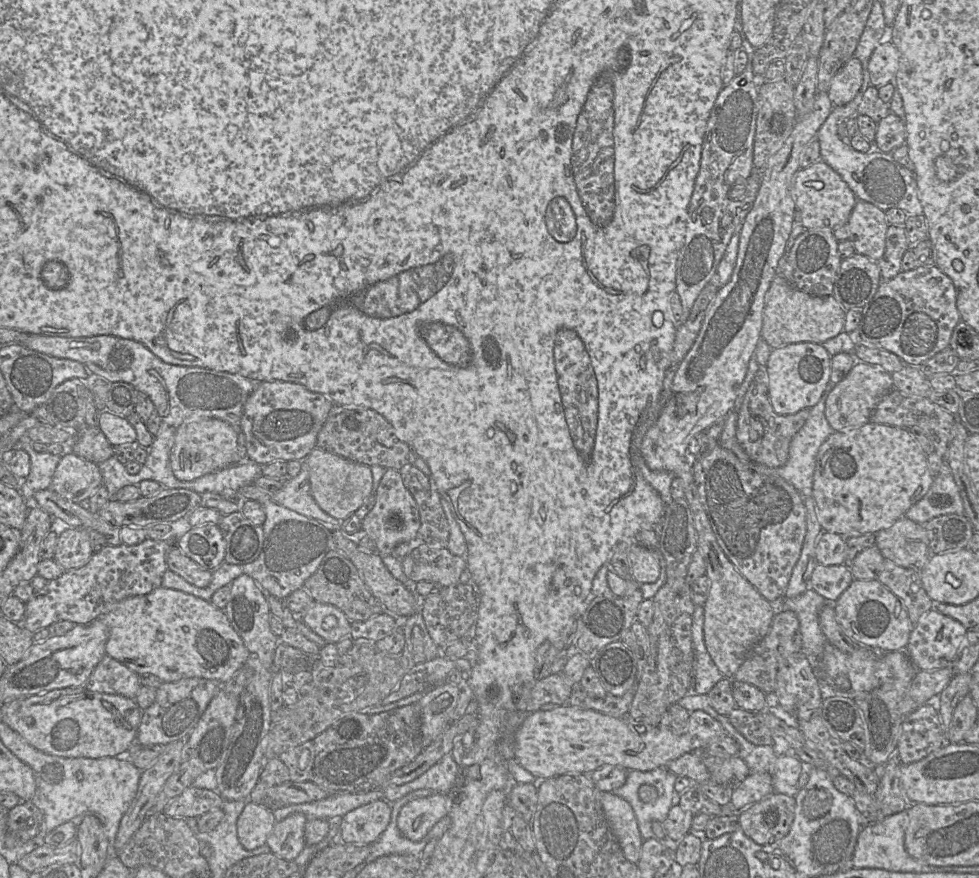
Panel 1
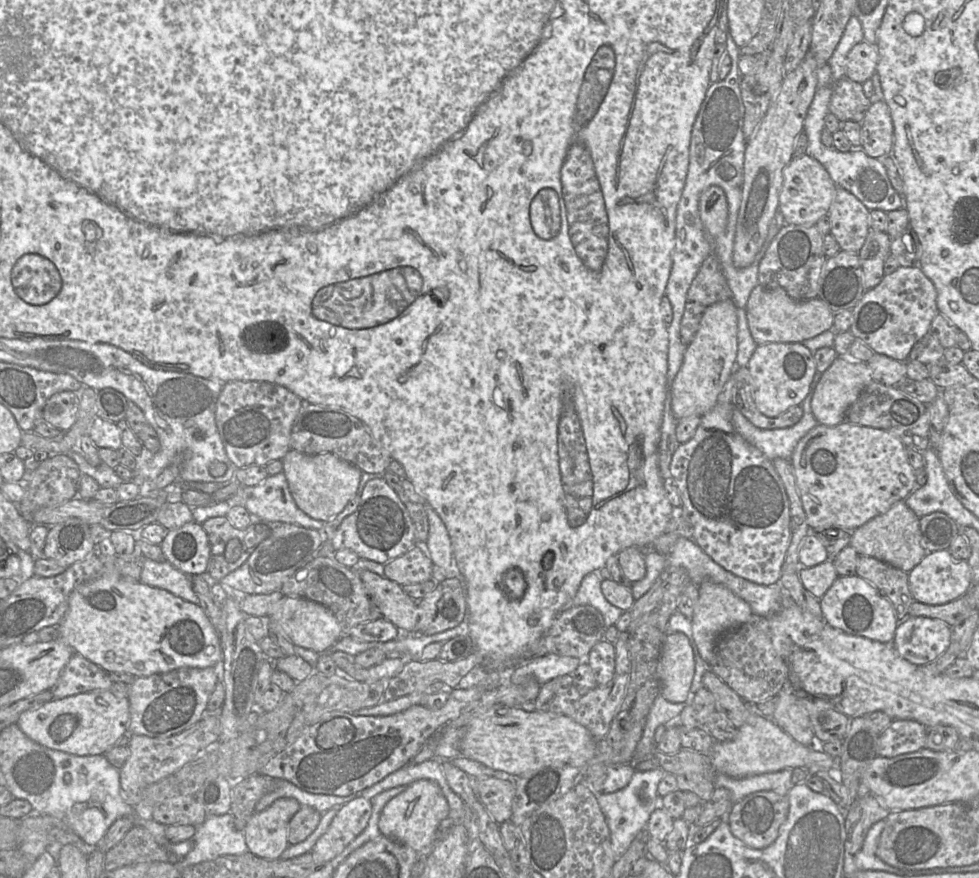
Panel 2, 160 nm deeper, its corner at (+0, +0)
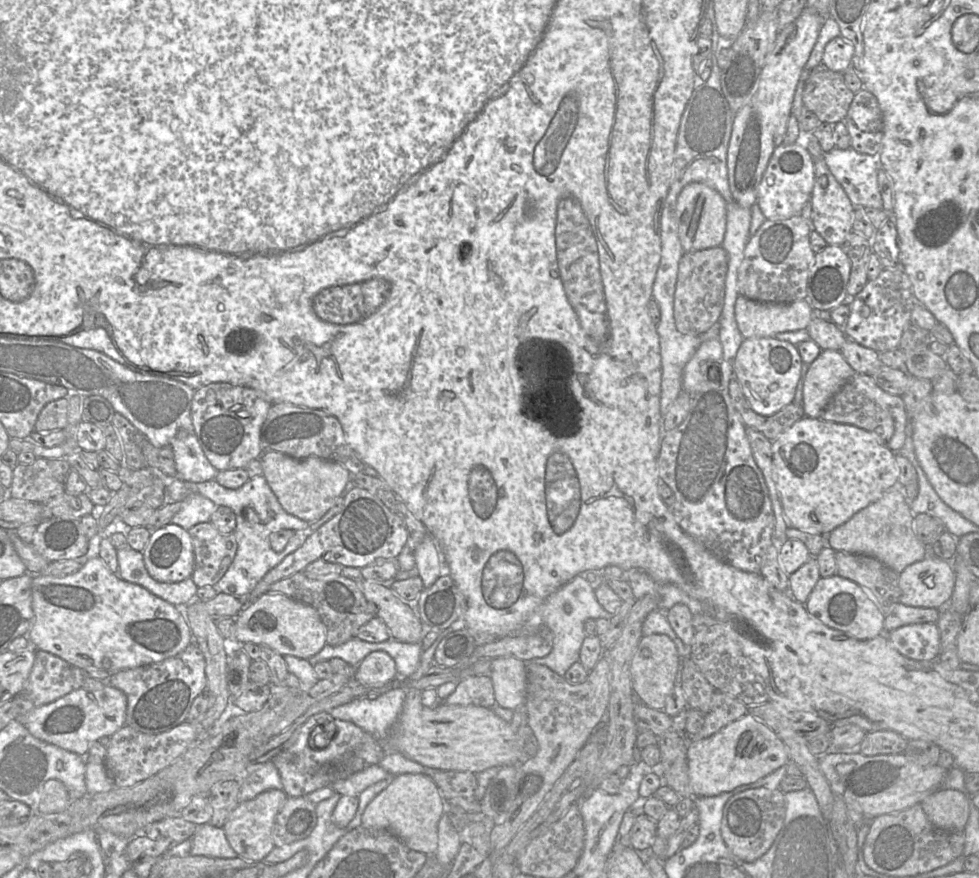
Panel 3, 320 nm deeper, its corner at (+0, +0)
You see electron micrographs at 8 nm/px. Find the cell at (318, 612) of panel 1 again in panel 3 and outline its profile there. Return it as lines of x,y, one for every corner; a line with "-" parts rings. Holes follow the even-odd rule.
267,592
249,602
237,615
234,640
266,645
283,656
309,659
326,645
326,627
312,606
279,592

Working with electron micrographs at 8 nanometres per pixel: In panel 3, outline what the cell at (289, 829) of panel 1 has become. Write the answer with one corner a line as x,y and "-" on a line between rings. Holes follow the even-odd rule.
270,789
254,799
240,802
232,811
223,829
230,846
245,860
263,861
275,847
272,830
275,818
287,799
287,794
280,789

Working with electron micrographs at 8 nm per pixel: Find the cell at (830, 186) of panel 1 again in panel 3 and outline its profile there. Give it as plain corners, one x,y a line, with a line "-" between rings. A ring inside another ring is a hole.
781,144
774,150
759,184
757,205
764,217
770,220
788,219
801,215
803,207
810,202
814,184
815,162
808,150
802,144

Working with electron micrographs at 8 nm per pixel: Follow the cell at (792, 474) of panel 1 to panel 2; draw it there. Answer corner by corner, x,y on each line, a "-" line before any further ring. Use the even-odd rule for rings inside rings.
816,372
809,393
802,402
803,416
794,426
772,430
760,429
749,422
737,408
734,408
732,423
736,431
769,460
776,458
790,460
800,440
818,425
812,412
811,401
821,375
822,373

